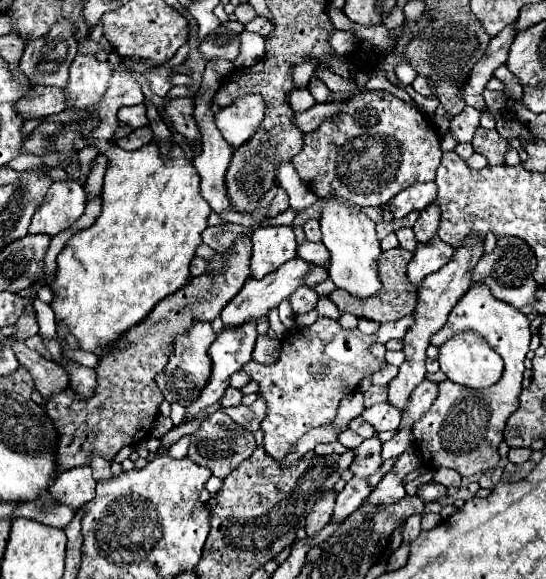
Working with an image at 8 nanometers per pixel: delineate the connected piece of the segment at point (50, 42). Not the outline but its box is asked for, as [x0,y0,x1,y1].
[19,19,77,87]

